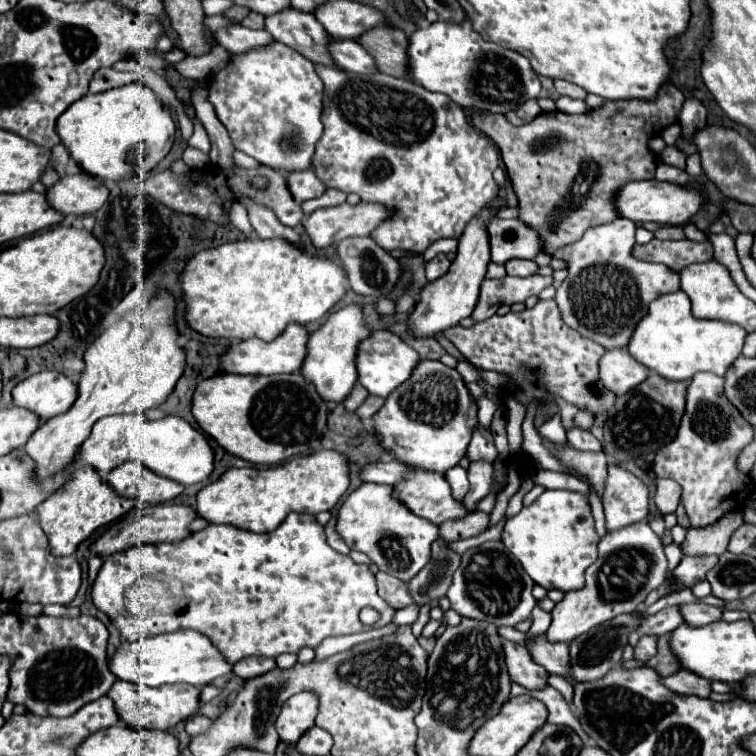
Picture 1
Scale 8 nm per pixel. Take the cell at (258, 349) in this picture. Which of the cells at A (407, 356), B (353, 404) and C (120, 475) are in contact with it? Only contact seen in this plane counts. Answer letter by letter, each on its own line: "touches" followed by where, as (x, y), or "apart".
A: apart
B: apart
C: apart

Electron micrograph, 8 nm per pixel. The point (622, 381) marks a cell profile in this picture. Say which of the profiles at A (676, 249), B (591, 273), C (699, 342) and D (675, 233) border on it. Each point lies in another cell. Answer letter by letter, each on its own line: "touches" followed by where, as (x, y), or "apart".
A: apart
B: touches (616, 347)
C: touches (637, 360)
D: apart

